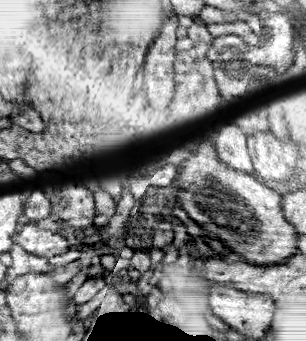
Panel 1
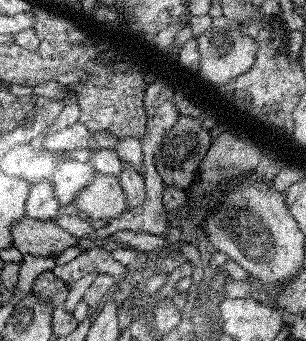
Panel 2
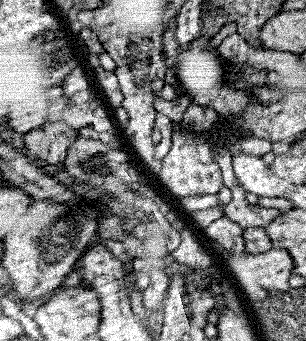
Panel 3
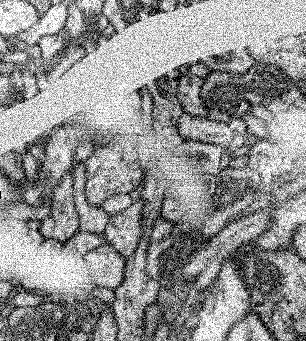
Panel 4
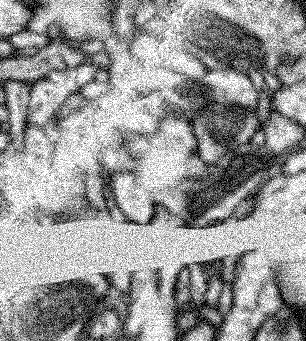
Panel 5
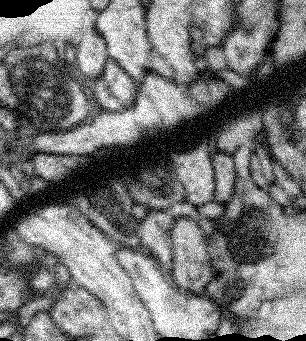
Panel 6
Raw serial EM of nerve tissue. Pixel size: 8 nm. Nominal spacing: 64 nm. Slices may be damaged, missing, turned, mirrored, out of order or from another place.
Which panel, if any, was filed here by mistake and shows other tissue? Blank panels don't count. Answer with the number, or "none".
none

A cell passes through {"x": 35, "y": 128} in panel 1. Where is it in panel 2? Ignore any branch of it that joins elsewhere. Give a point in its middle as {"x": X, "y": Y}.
{"x": 29, "y": 40}

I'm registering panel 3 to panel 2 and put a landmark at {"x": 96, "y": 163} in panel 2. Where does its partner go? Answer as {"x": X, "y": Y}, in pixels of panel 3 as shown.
{"x": 212, "y": 221}

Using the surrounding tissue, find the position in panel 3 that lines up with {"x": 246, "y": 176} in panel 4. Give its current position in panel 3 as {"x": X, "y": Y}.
{"x": 75, "y": 149}

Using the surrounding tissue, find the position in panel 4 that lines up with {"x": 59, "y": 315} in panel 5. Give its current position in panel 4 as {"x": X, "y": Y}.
{"x": 41, "y": 332}

